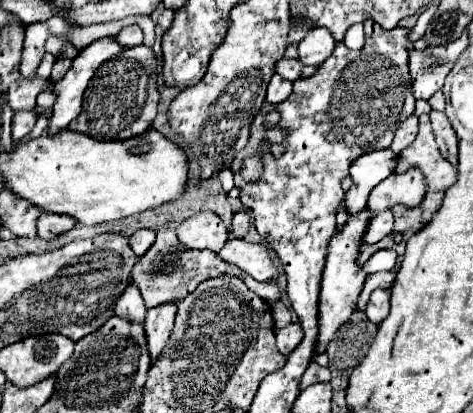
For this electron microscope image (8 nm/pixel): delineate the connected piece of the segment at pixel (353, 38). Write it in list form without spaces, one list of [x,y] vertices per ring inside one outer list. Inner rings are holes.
[[[363,23],[351,26],[345,34],[343,43],[349,49],[360,50],[365,43]]]

